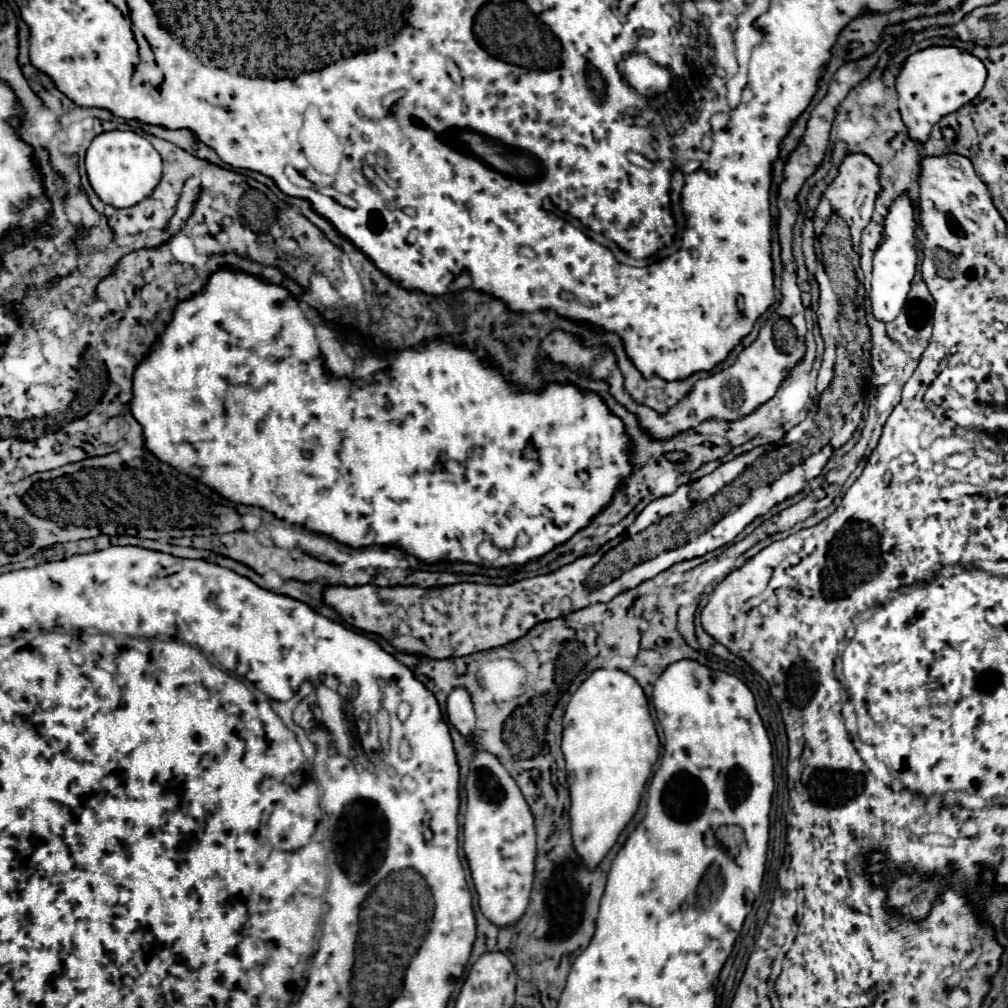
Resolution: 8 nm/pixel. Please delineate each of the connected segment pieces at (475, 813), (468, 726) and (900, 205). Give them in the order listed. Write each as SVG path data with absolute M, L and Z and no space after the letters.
M474 753L466 791L468 813L464 823L464 853L474 879L478 903L486 919L498 927L508 927L524 915L530 901L538 853L534 817L512 775L490 753Z
M456 687L448 695L448 719L450 723L466 737L472 735L474 731L474 709L472 709L472 697L466 689Z
M900 195L894 205L890 207L890 213L884 221L884 239L874 255L874 271L872 271L872 289L870 289L870 303L872 303L872 315L882 321L890 323L898 317L898 313L904 307L912 277L916 273L916 249L914 249L914 211L912 203L906 195Z

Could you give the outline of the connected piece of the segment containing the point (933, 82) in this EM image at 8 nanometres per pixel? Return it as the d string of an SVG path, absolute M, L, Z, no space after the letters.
M926 47L906 57L896 77L896 93L902 121L908 133L916 141L926 141L934 123L944 115L954 113L962 105L970 103L984 87L986 67L968 51L958 47Z

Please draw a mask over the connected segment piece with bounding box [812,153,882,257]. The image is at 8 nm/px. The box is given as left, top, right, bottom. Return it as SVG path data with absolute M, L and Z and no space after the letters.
M850 153L844 157L840 169L838 169L838 175L834 177L834 181L826 187L824 191L824 197L820 199L818 207L814 209L814 233L819 235L816 237L815 246L817 247L817 252L823 257L822 253L822 243L820 243L820 233L828 221L828 217L832 215L832 211L840 211L840 217L848 223L850 227L850 235L852 235L852 243L850 249L858 249L858 243L860 243L860 233L862 229L868 225L870 217L872 217L874 212L874 203L878 193L880 193L880 167L878 163L874 163L868 155L862 155L862 153Z

